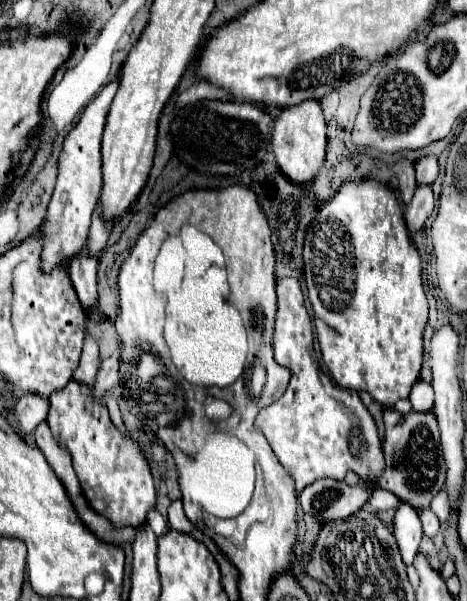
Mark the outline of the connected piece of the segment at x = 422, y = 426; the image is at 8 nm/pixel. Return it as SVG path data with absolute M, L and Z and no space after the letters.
M394 408L384 410L384 456L386 470L376 482L384 490L394 492L402 502L408 502L412 508L422 510L430 506L430 500L444 488L446 466L440 446L440 426L434 410L428 412L408 412L400 414Z

